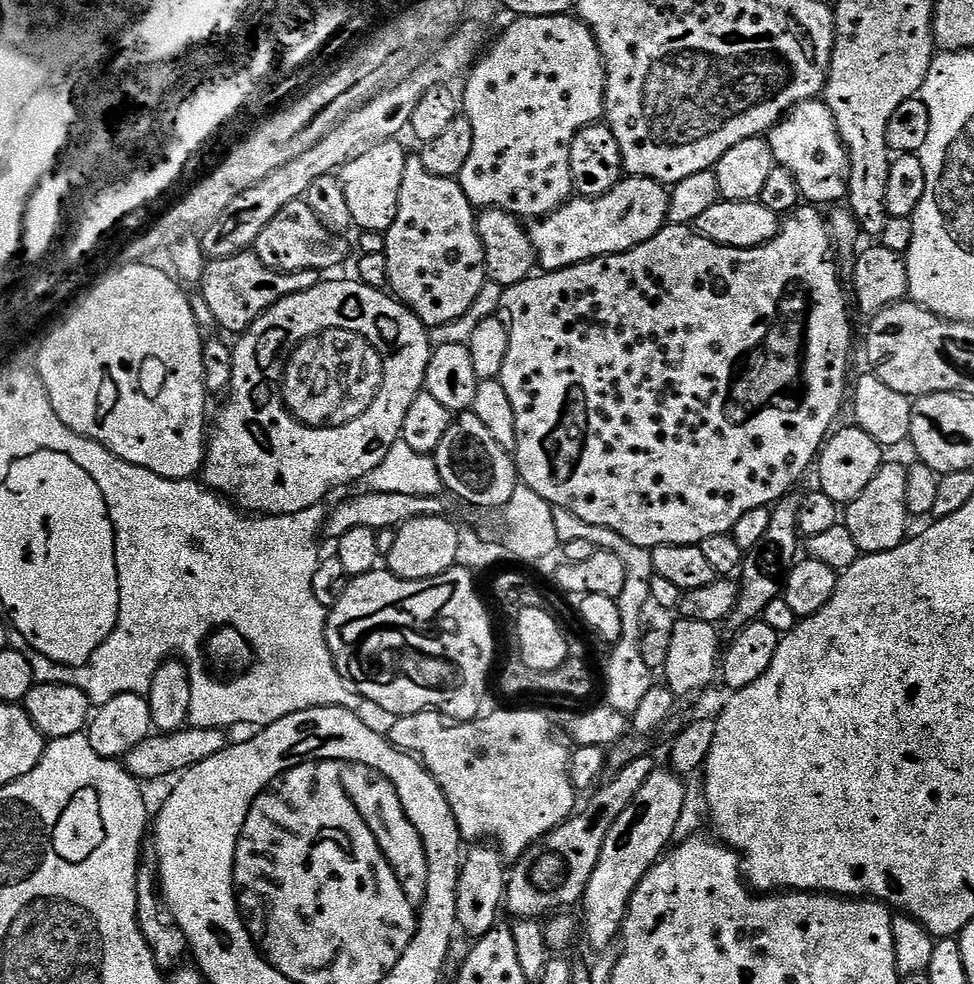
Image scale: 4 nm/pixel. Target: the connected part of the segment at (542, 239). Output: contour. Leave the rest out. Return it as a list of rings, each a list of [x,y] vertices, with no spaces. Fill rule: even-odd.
[[[628,176],[601,196],[573,198],[560,209],[535,221],[530,235],[539,267],[544,272],[557,272],[585,264],[599,256],[617,256],[631,248],[642,246],[668,224],[670,192],[665,185],[650,178]]]

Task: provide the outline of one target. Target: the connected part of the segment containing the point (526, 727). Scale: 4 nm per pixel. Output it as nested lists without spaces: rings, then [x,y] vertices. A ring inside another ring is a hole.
[[[524,708],[521,712],[492,712],[489,716],[484,714],[475,720],[461,720],[459,722],[449,722],[438,712],[419,712],[409,716],[398,716],[394,730],[391,730],[387,737],[394,747],[401,748],[404,752],[409,752],[411,756],[415,756],[438,782],[438,786],[442,786],[442,790],[446,794],[446,802],[450,802],[450,810],[454,810],[454,818],[458,822],[461,837],[465,841],[472,840],[468,842],[494,842],[505,861],[515,862],[519,860],[528,847],[541,840],[546,834],[550,834],[559,824],[564,823],[569,816],[577,811],[578,793],[570,782],[570,770],[568,769],[570,748],[567,743],[564,745],[562,741],[556,740],[556,732],[552,729],[552,720],[544,712],[531,712],[530,709]]]

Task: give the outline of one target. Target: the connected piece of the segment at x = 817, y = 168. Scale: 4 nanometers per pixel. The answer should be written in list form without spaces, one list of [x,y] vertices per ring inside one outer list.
[[[823,99],[797,104],[766,136],[777,165],[796,177],[800,195],[809,205],[836,204],[848,195],[848,152],[844,149],[834,114]]]

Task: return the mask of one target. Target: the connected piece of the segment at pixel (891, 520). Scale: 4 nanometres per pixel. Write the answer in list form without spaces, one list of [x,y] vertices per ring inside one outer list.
[[[885,462],[880,465],[878,474],[870,478],[870,486],[858,494],[852,503],[842,512],[842,522],[850,530],[854,542],[858,542],[861,553],[885,552],[894,550],[906,539],[904,531],[908,528],[910,513],[906,506],[906,486],[908,485],[908,468],[905,465]]]

